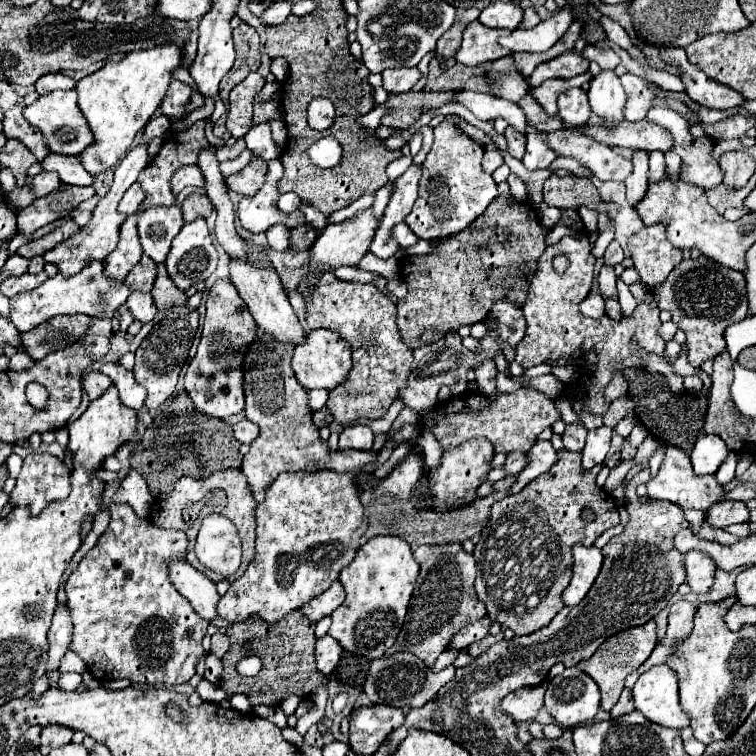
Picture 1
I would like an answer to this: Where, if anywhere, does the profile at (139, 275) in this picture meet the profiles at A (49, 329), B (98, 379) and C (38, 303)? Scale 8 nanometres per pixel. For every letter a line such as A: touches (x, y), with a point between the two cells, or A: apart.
A: apart
B: apart
C: touches (127, 286)

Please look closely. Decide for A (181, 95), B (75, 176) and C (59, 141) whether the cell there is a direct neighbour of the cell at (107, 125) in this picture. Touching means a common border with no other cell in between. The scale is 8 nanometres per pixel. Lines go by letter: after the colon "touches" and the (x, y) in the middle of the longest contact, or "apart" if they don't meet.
A: touches (164, 96)
B: touches (84, 168)
C: touches (86, 122)

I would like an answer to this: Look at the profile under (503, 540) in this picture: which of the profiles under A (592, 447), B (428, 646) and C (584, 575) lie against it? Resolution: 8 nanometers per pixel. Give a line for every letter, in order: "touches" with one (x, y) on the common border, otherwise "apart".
A: touches (583, 466)
B: touches (474, 582)
C: touches (571, 568)

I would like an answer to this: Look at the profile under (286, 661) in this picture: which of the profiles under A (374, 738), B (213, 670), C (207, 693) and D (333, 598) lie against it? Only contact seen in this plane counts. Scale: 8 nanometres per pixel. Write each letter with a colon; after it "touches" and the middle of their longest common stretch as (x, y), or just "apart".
A: apart
B: touches (222, 670)
C: touches (223, 690)
D: touches (306, 616)

